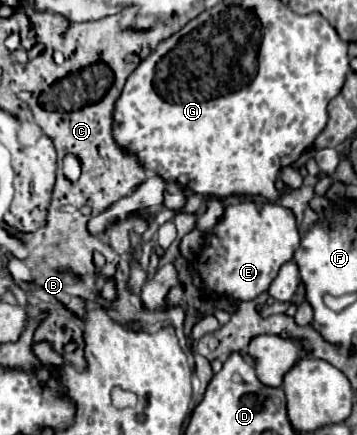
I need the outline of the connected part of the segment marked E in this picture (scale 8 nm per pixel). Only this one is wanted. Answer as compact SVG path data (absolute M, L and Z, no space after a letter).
M245 201L225 205L223 217L205 233L203 245L191 261L191 269L201 277L207 297L229 295L237 301L251 301L269 289L283 263L291 261L301 235L291 209L271 201Z

